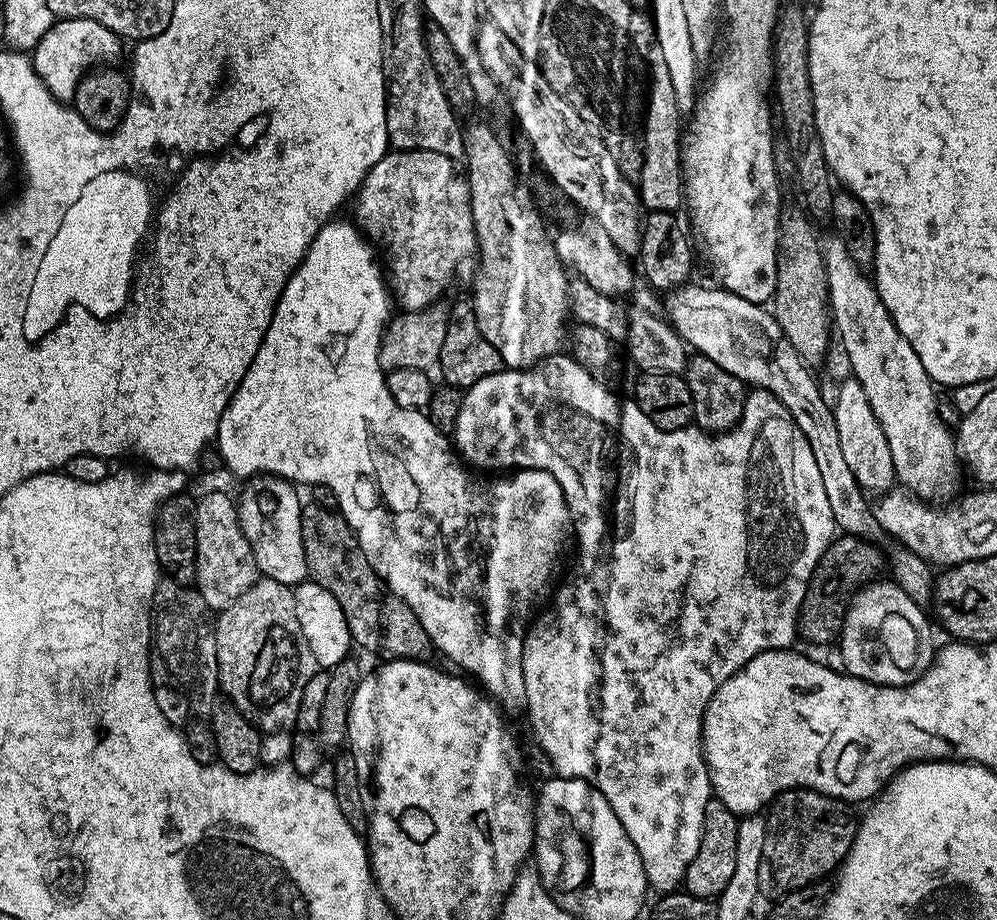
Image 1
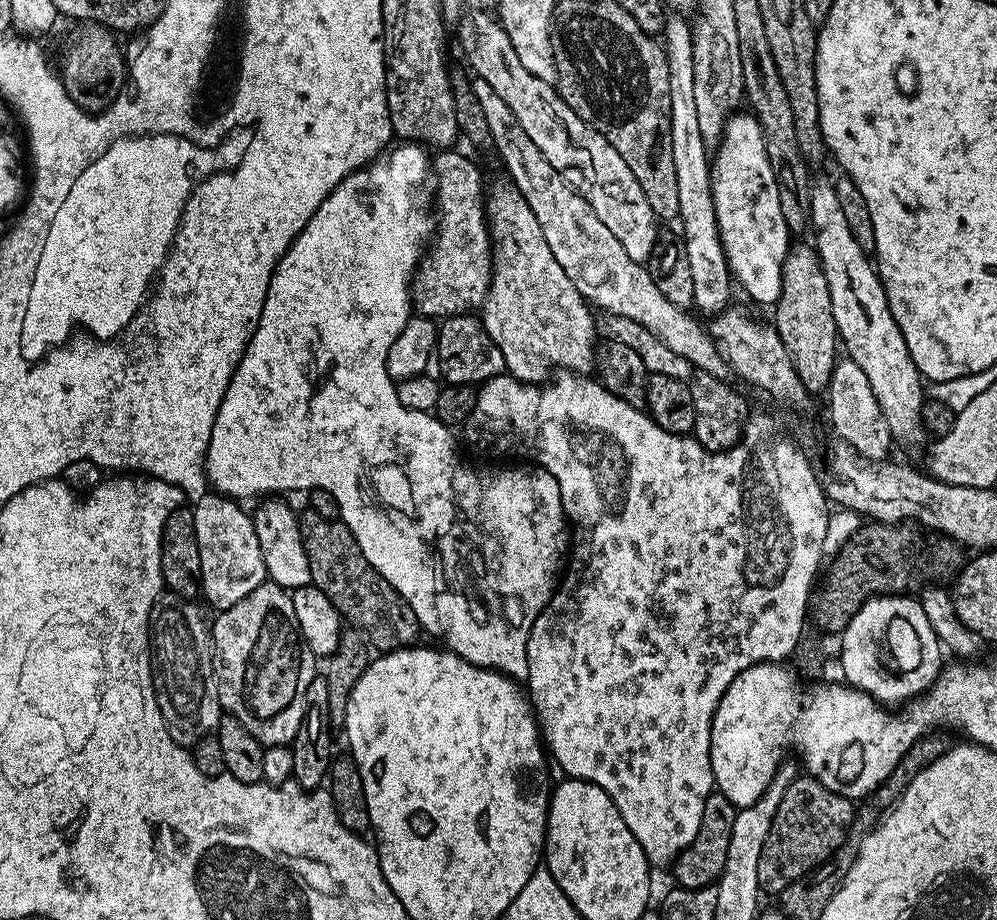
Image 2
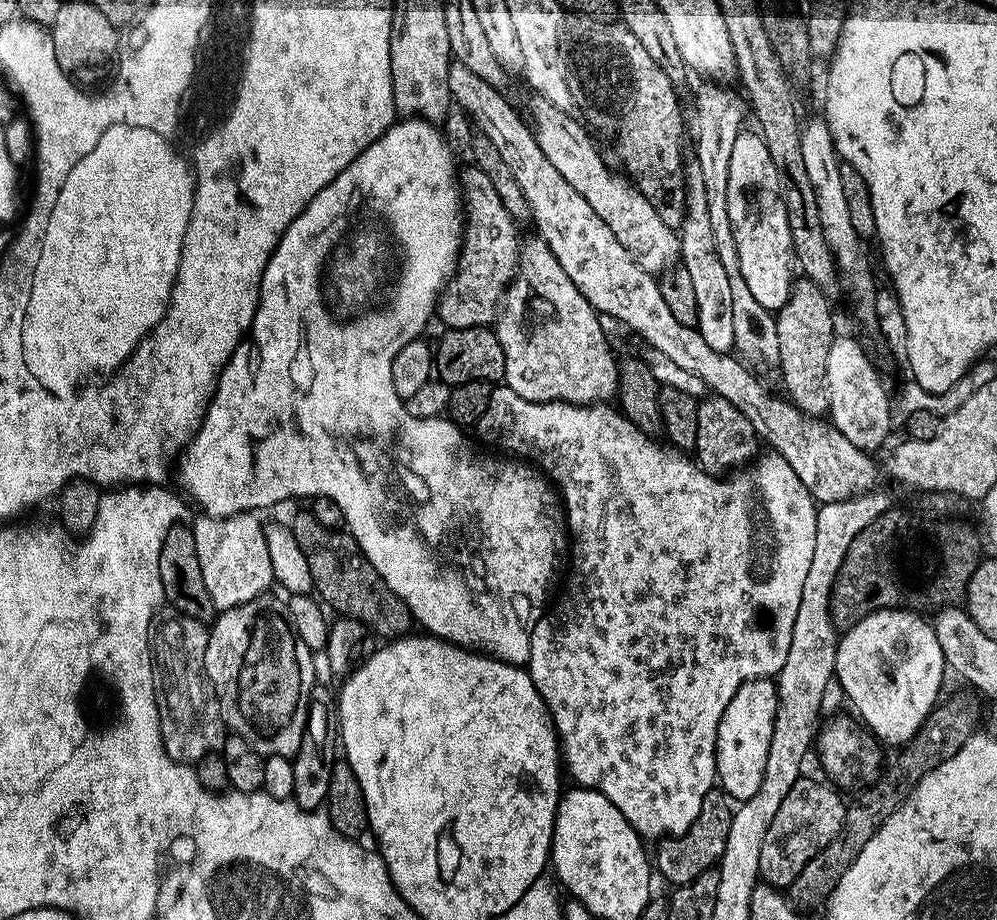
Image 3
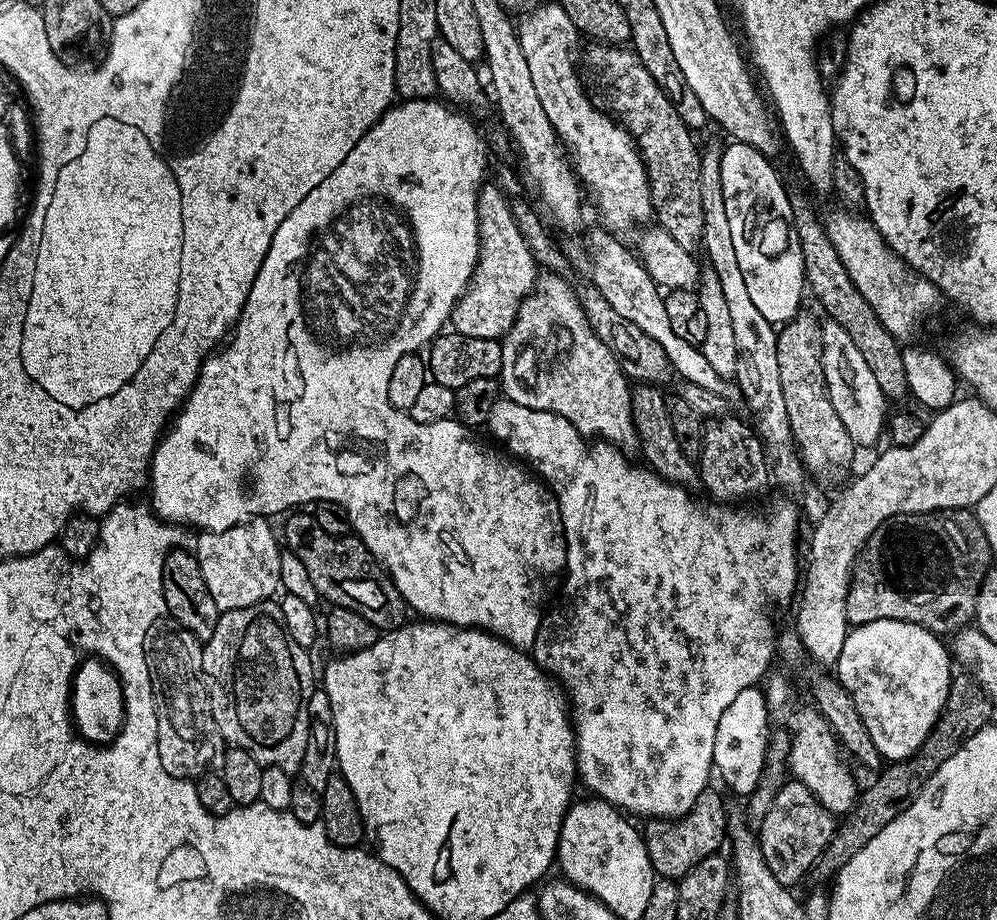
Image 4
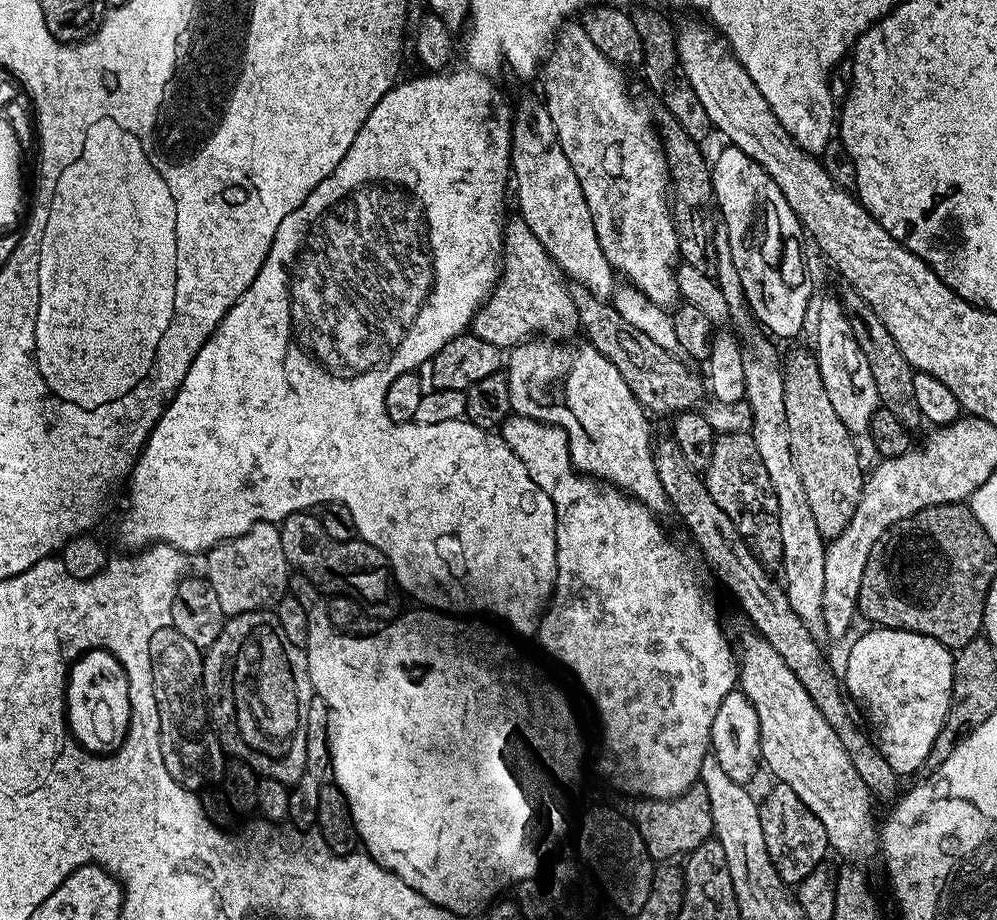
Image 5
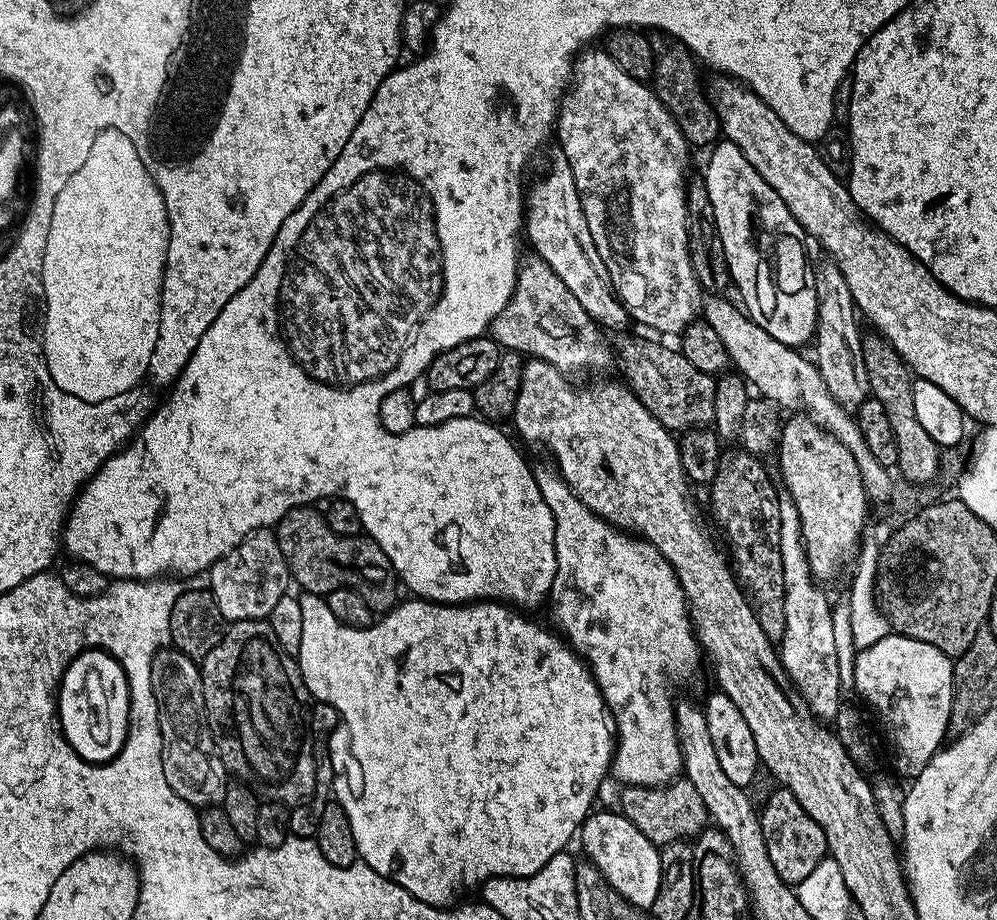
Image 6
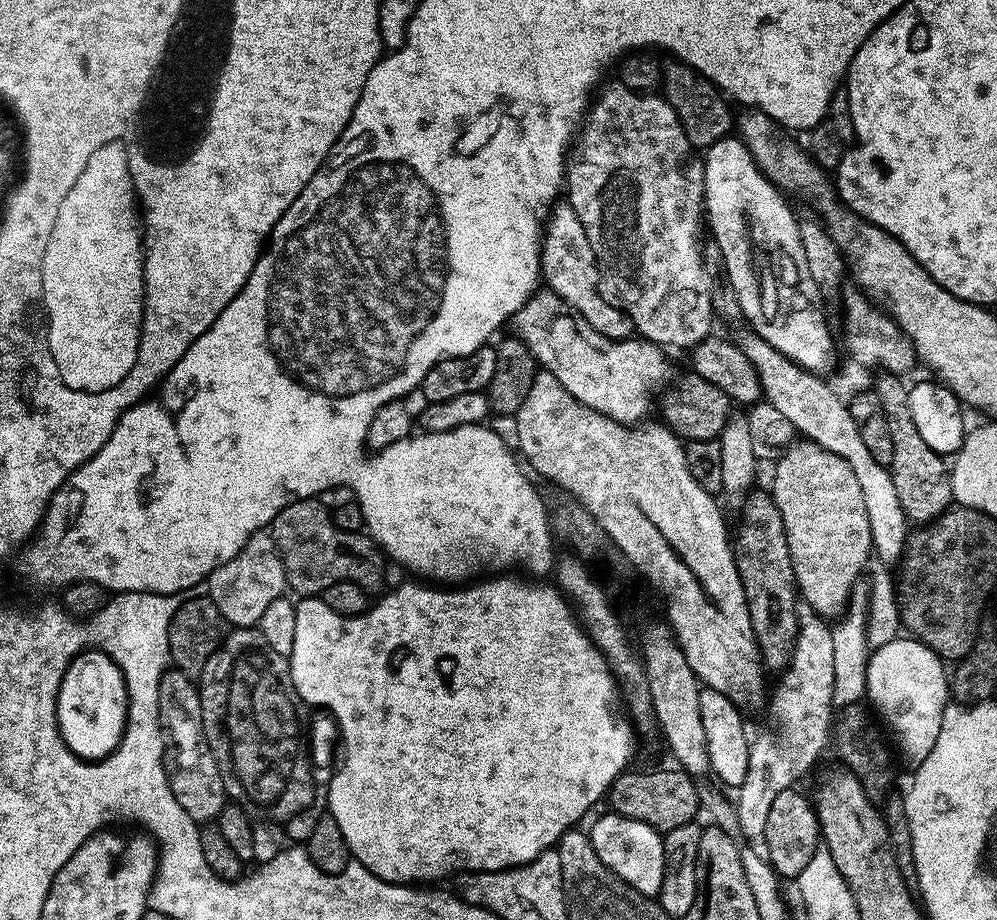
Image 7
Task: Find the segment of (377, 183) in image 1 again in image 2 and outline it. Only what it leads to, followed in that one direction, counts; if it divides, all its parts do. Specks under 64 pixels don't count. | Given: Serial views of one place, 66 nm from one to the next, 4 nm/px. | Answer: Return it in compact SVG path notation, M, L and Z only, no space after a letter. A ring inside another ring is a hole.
M437 151L430 160L438 223L434 228L434 243L410 280L412 303L415 311L424 318L475 313L488 296L492 281L493 242L486 215L486 180L484 184L479 166L470 157L456 151Z

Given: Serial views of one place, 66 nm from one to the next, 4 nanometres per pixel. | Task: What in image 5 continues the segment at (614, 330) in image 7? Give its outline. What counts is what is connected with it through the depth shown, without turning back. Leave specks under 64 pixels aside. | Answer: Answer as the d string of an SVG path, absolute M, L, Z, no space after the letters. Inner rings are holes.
M528 96L520 105L515 105L510 172L514 177L516 204L520 207L518 216L530 226L530 234L542 242L569 281L586 286L595 296L611 297L614 291L612 263L606 254L602 254L602 246L598 246L598 234L594 234L586 194L582 194L578 174L574 174L570 158L562 151L562 142L558 142L554 118L550 118L548 108L537 97L535 100Z

